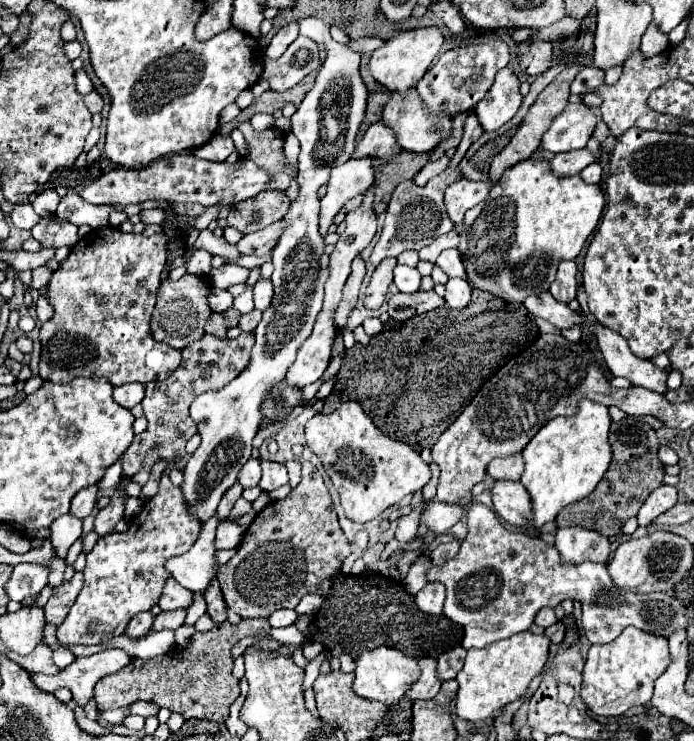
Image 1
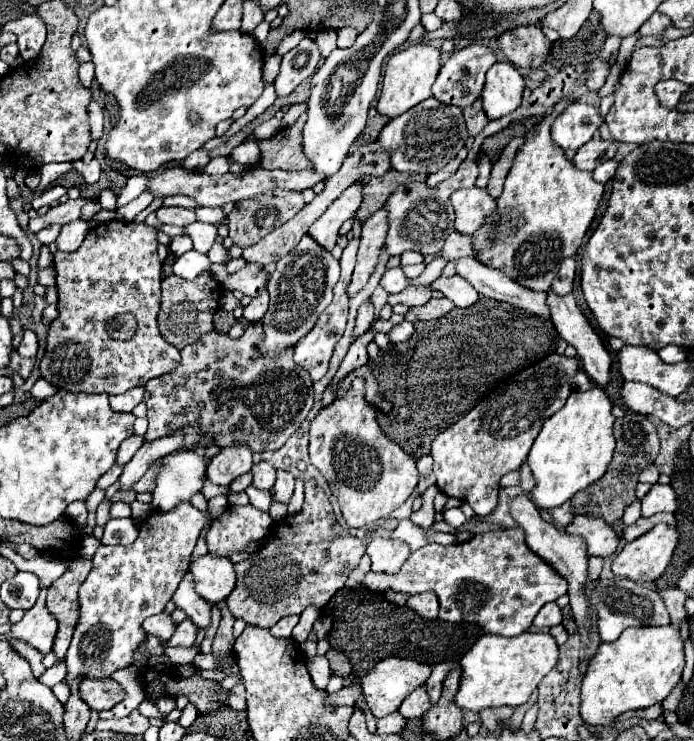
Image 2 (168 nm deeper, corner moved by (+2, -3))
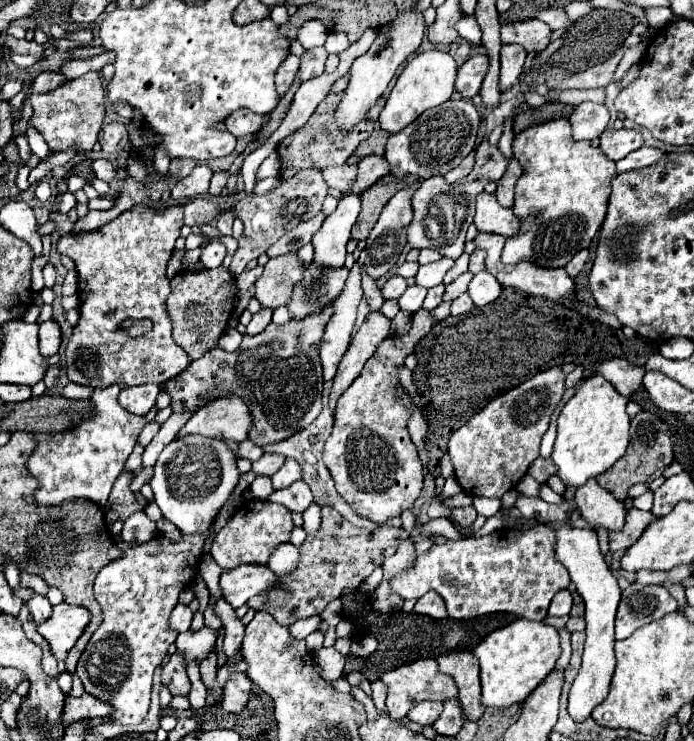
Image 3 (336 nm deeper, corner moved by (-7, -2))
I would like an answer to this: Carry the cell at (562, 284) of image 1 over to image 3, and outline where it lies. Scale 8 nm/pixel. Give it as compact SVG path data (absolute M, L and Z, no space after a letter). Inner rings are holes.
M583 249L583 251L579 251L579 253L565 265L565 271L567 271L567 275L569 275L571 279L575 279L575 277L579 275L579 271L583 269L583 265L585 265L585 261L587 261L587 255L589 255L589 251Z

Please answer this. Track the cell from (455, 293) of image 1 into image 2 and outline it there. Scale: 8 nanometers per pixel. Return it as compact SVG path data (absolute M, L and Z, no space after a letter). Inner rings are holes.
M442 276L432 284L432 290L440 290L446 298L450 298L458 308L470 308L474 302L478 302L480 294L464 280L462 276Z

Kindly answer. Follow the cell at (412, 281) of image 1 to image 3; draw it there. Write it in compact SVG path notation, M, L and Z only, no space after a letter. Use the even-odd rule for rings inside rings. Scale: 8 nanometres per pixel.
M395 275L395 277L391 277L391 279L383 285L381 295L383 295L385 299L399 299L399 297L405 293L405 289L407 289L407 281L405 281L403 277Z

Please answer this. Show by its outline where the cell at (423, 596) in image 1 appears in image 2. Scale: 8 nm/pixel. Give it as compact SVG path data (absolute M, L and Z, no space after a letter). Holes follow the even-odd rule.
M422 592L422 594L414 594L408 598L408 606L424 616L426 620L436 620L438 618L438 598L434 592Z

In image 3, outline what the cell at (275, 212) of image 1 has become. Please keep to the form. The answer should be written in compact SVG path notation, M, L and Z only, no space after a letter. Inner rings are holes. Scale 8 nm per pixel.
M305 169L291 179L283 179L273 191L269 191L265 195L247 195L241 201L237 201L233 211L243 221L245 229L239 239L239 249L233 255L233 263L231 263L229 271L233 275L239 275L251 259L257 259L259 255L263 255L267 251L267 247L273 245L279 237L283 237L285 233L295 229L301 221L307 221L313 215L317 215L321 211L325 197L327 197L327 185L321 179L321 171Z

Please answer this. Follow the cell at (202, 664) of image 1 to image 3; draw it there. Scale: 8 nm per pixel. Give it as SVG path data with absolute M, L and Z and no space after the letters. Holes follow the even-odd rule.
M89 693L81 697L67 697L65 699L65 725L73 723L75 719L89 719L89 717L107 717L113 707Z

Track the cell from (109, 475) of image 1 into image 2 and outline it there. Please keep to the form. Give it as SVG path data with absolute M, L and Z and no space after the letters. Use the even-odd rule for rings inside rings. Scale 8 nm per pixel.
M132 434L128 440L124 440L124 442L120 444L120 450L118 450L116 462L126 464L126 462L136 454L136 450L138 450L142 444L144 444L144 436L136 436L136 434Z

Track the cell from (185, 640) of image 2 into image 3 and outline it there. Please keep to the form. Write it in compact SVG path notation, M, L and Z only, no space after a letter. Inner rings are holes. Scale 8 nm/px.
M181 653L171 655L169 663L163 667L161 677L163 685L167 685L173 695L187 695L191 689L191 681L185 673L185 657L181 657Z

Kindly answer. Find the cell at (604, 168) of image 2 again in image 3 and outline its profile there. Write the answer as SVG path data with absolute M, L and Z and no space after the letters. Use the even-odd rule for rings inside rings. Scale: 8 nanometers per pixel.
M641 147L641 149L629 153L627 157L623 157L621 161L617 161L617 173L623 173L623 171L631 171L631 169L641 169L641 167L653 165L653 163L657 163L661 157L665 157L663 151L653 149L653 147Z

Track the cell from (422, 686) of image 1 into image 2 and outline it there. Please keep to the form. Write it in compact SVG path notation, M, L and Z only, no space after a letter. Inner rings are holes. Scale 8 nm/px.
M420 686L416 688L410 696L406 696L406 700L402 702L400 706L400 714L408 720L420 720L422 714L430 708L430 700L428 700L428 694L426 694L426 688Z

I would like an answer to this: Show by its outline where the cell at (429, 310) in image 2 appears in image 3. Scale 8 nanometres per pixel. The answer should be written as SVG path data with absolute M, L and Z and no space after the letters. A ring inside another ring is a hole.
M463 293L461 297L457 297L453 303L451 303L451 315L463 315L463 313L467 313L469 309L473 307L473 301L469 299L469 295L467 293Z

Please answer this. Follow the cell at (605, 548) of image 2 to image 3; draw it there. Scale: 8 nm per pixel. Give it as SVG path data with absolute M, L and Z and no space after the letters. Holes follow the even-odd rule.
M595 479L575 491L575 503L581 517L593 529L603 527L607 531L621 531L625 525L625 505L613 499L613 495L609 495L605 489L597 487Z

